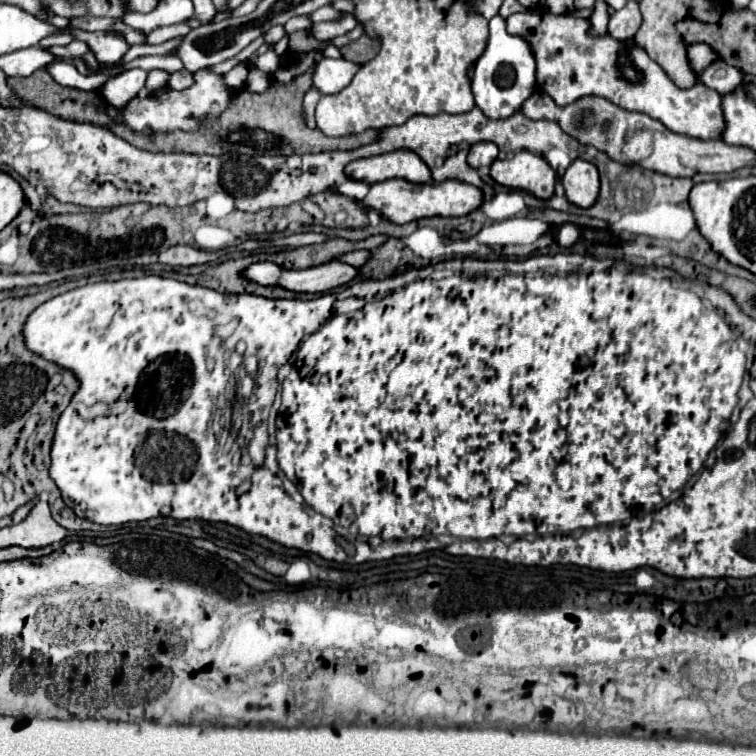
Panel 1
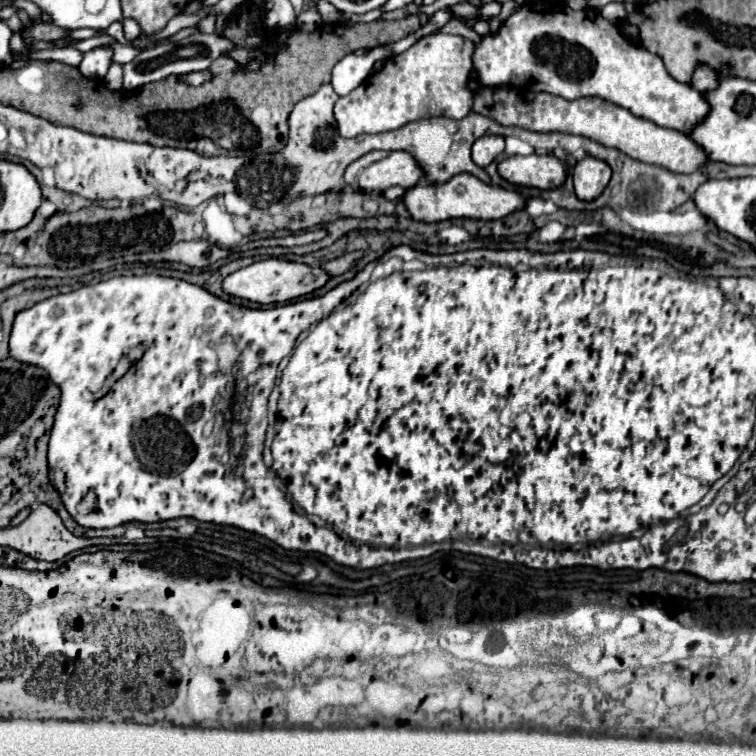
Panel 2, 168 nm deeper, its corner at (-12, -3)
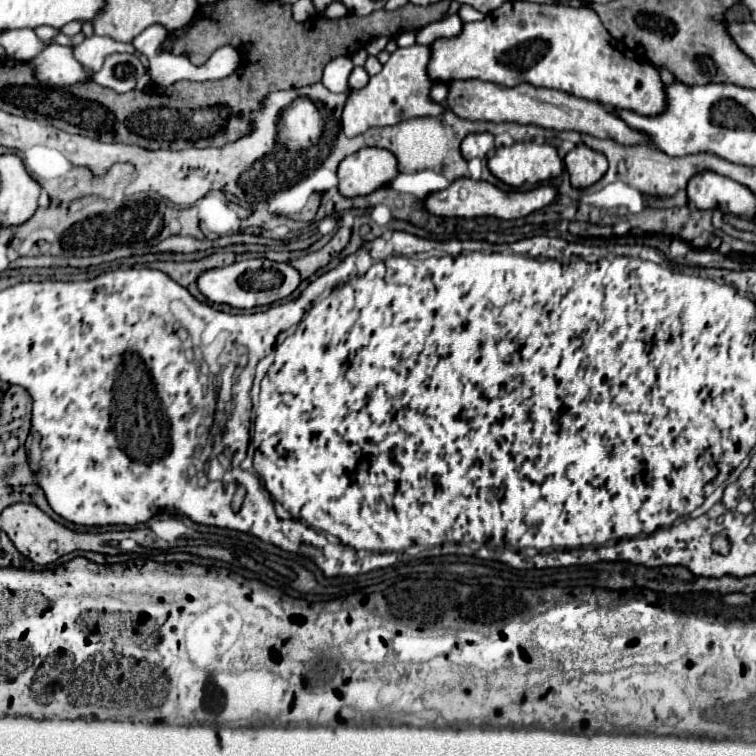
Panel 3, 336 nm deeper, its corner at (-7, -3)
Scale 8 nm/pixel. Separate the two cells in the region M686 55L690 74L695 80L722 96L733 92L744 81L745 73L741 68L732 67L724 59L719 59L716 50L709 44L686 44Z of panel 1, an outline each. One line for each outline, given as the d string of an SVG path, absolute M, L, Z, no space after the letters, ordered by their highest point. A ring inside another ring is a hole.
M705 43L686 44L686 55L690 74L694 77L719 59L716 50Z
M718 59L704 69L704 72L697 74L695 80L704 84L704 87L712 88L712 91L726 96L733 92L737 85L741 85L744 75L741 68L732 67L731 64L724 62L724 59Z

